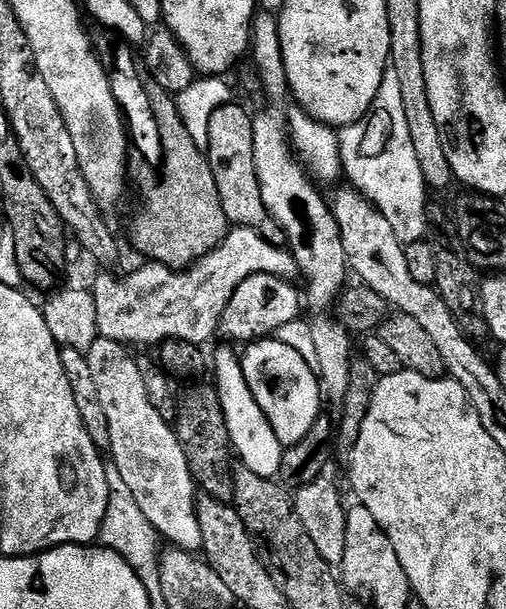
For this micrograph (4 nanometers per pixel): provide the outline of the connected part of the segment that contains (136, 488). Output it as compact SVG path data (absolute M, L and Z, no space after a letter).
M96 339L95 344L85 352L89 361L89 370L97 384L97 393L101 396L101 406L105 409L105 421L109 421L109 459L117 465L117 473L121 473L125 485L129 485L133 497L141 513L145 513L145 521L155 527L170 546L178 547L180 551L198 552L203 546L201 525L197 523L197 488L191 477L189 461L185 461L185 453L181 449L179 439L175 436L172 424L161 419L159 413L149 401L149 393L145 391L145 382L135 364L136 356L124 344L108 339Z

